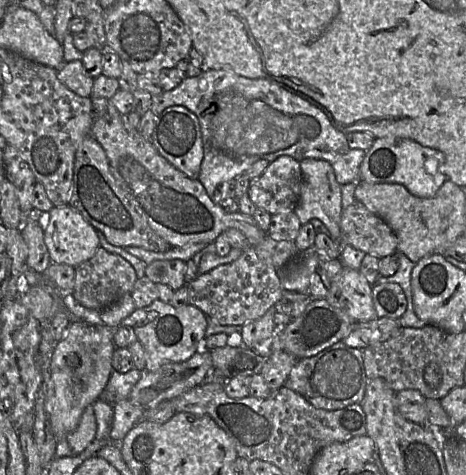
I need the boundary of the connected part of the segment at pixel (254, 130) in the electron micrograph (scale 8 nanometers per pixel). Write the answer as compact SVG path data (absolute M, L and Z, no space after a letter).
M208 69L196 77L185 77L179 86L170 91L152 96L150 110L159 116L166 108L175 105L186 107L198 118L204 153L198 180L211 199L219 185L232 183L256 161L264 159L271 163L286 155L298 162L306 158L328 161L333 167L336 181L342 186L342 211L355 201L356 182L366 151L350 148L346 135L332 125L322 110L284 90L278 82L246 78L231 69Z

